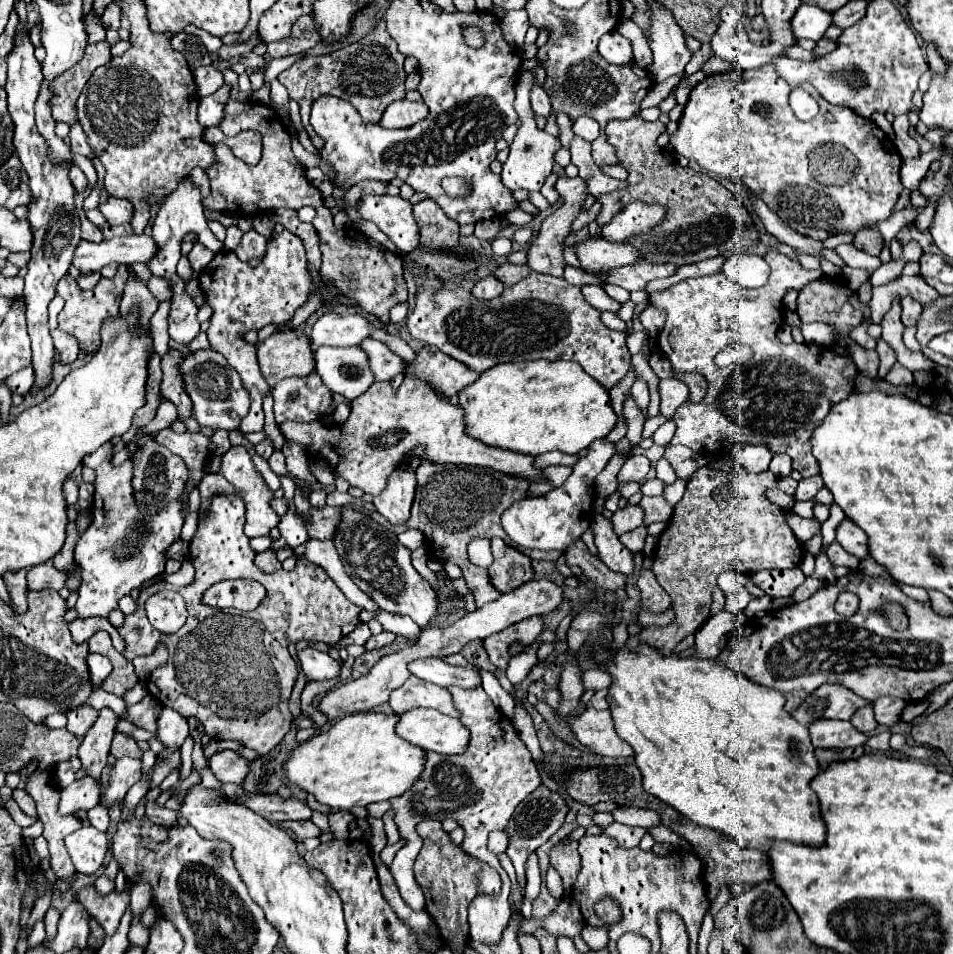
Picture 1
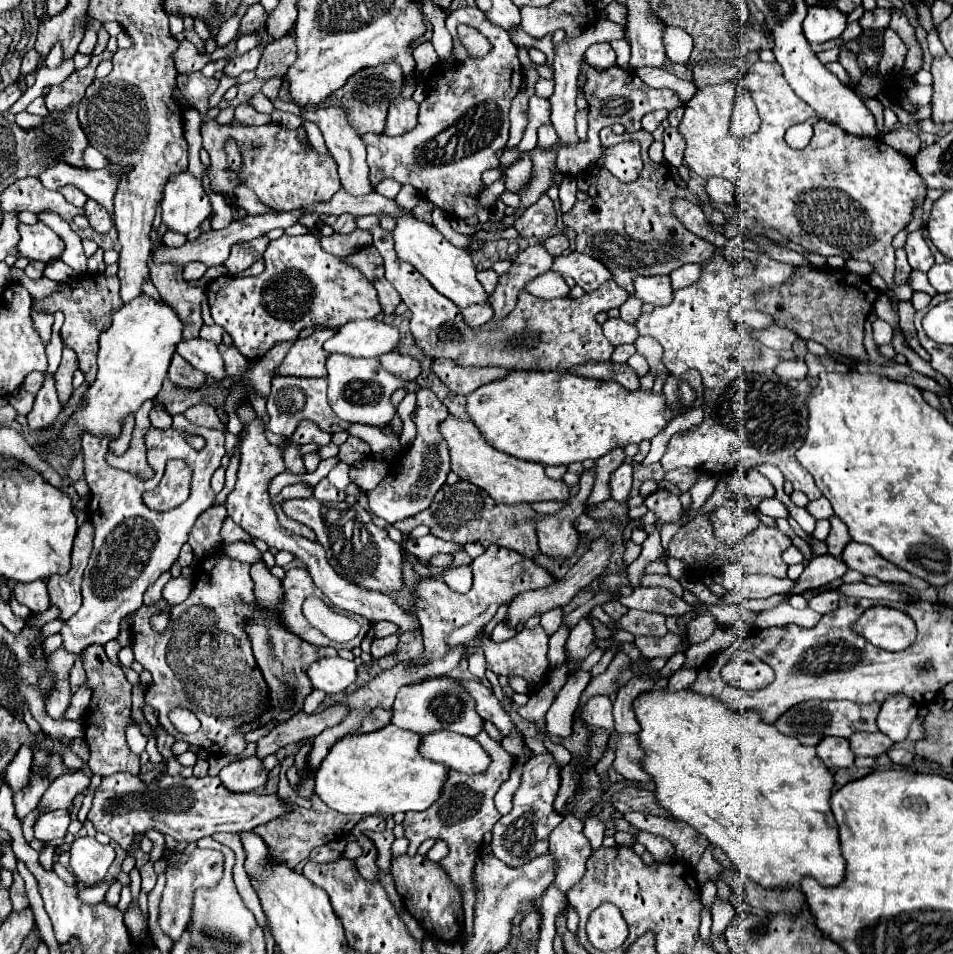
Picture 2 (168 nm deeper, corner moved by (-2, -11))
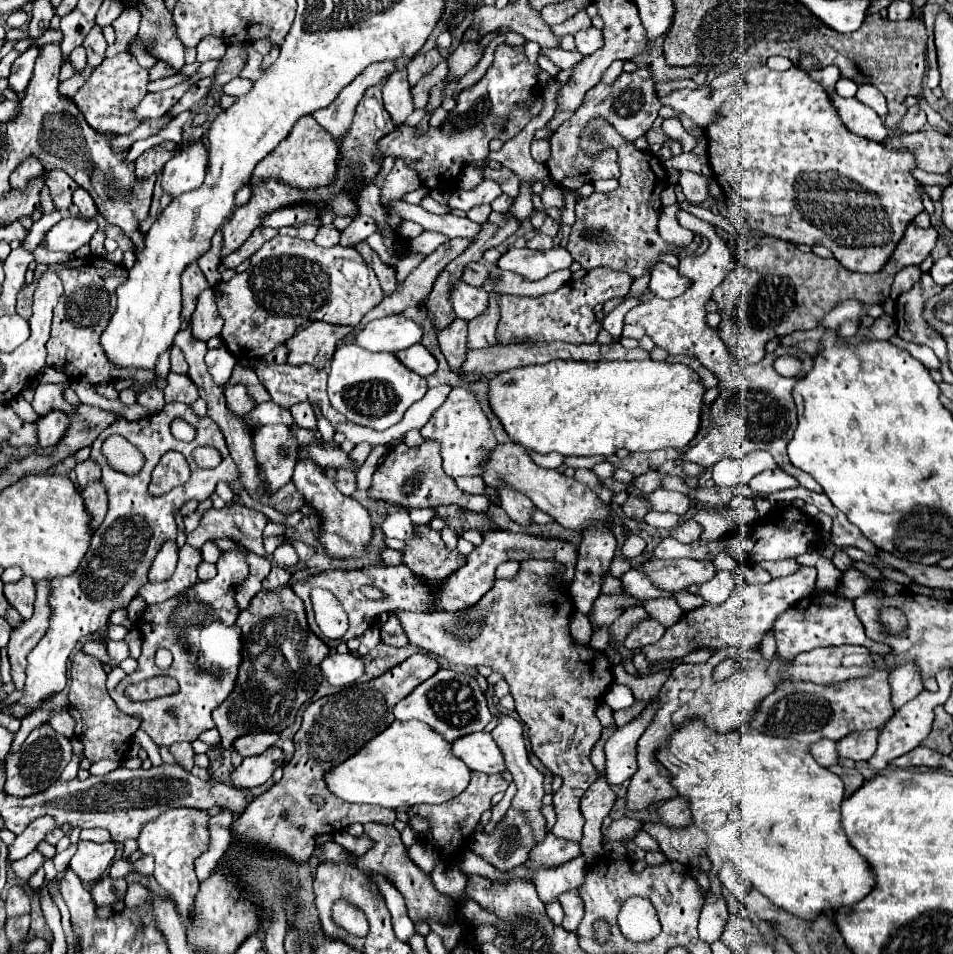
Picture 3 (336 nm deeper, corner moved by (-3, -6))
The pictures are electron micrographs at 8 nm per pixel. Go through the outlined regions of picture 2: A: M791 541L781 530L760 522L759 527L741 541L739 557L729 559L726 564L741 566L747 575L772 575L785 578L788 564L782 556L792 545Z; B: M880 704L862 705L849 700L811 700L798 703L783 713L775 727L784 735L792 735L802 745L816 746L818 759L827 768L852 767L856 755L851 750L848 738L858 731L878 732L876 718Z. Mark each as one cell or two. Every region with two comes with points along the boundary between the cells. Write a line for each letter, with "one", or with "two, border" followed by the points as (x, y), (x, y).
A: one
B: two, border (847, 739), (828, 735), (816, 746)

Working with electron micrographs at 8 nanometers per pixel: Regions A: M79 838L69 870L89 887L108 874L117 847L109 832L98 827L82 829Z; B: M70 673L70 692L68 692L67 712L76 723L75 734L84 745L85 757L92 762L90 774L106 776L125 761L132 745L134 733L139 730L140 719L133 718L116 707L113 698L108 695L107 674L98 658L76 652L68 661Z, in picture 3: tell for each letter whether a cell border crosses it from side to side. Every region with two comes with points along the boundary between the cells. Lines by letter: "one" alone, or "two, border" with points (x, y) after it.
A: two, border (80, 841), (95, 842), (110, 841)
B: two, border (92, 763), (104, 757), (115, 759), (121, 763)

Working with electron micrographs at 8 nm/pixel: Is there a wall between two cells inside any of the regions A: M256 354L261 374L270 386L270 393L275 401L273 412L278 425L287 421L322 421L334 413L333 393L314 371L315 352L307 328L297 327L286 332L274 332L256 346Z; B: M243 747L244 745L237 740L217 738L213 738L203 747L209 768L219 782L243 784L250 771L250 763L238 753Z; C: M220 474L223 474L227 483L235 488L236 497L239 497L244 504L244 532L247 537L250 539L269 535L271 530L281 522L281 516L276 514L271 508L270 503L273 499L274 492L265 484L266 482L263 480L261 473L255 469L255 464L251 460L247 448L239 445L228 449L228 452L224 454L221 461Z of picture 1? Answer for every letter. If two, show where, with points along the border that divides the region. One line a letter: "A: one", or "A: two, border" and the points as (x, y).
A: two, border (314, 371), (302, 376), (290, 375), (284, 377), (270, 389)
B: two, border (237, 751), (232, 749), (216, 751), (208, 760)
C: one

